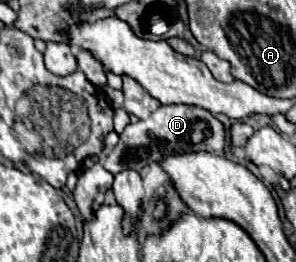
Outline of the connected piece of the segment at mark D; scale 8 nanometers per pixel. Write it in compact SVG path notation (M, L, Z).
M160 105L154 113L150 113L148 119L130 123L124 129L118 145L104 161L104 167L112 175L124 169L140 171L146 165L160 163L160 159L164 159L166 155L182 155L194 151L222 153L224 145L226 145L226 129L210 111L190 105Z

